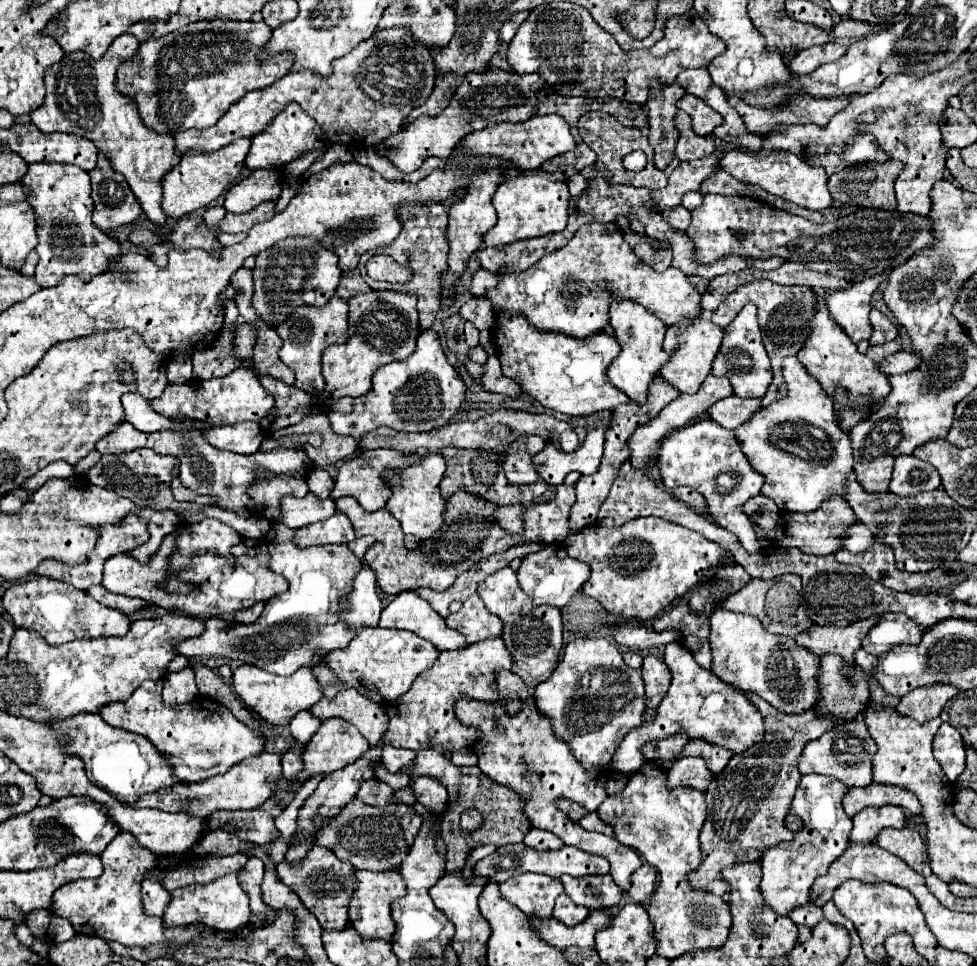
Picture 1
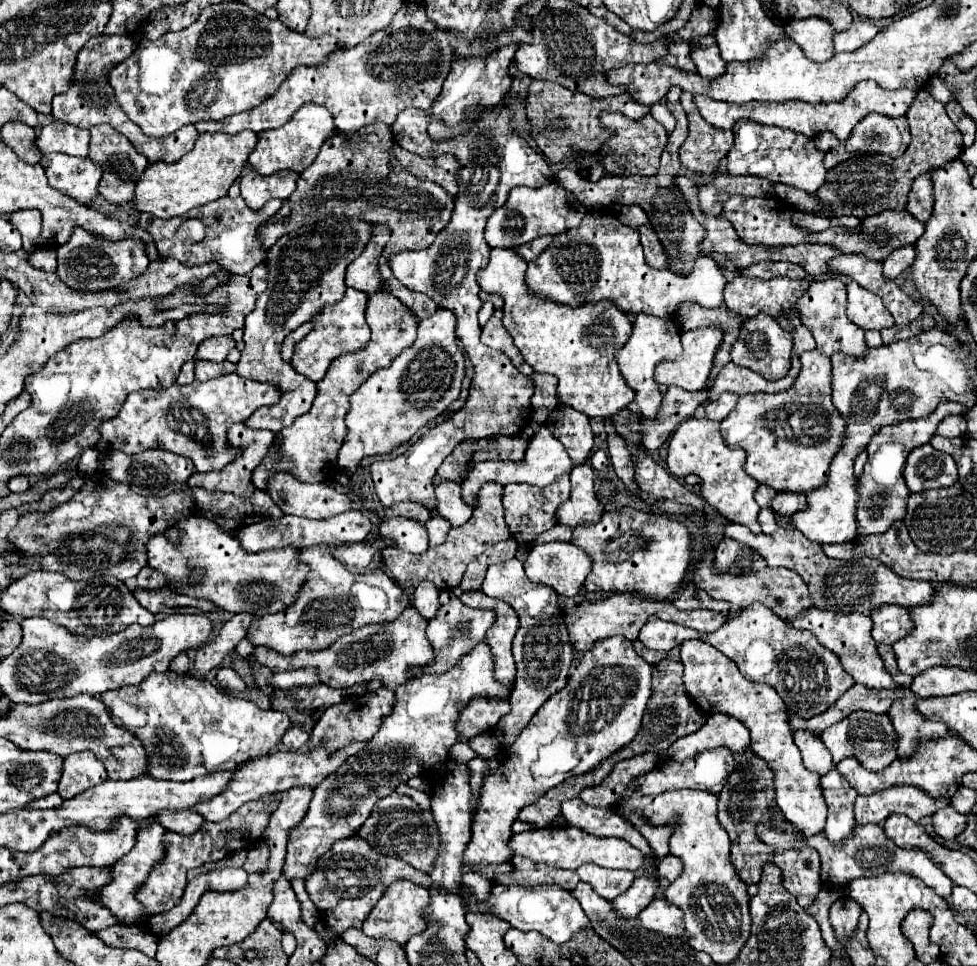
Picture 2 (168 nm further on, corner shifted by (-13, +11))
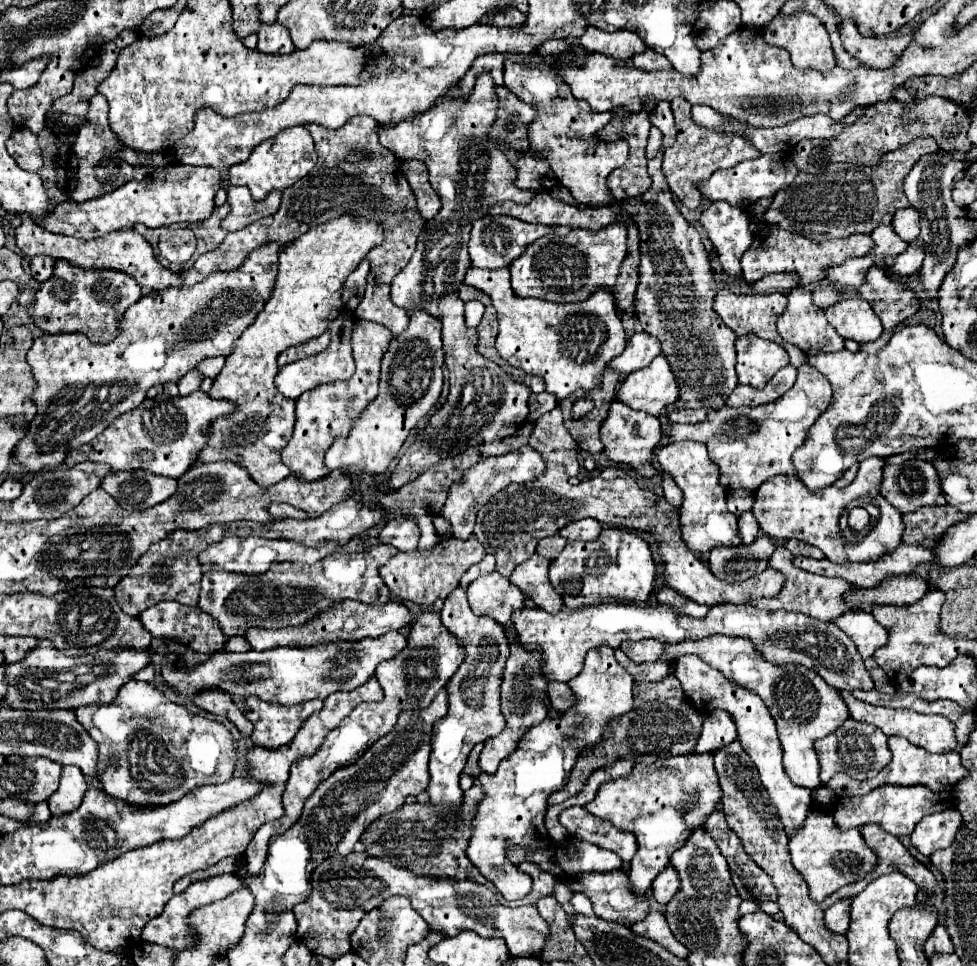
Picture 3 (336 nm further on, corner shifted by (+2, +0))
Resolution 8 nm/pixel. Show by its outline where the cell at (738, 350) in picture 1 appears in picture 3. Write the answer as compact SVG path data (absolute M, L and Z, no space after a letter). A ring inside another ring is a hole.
M752 334L736 340L736 352L738 380L752 388L764 388L780 368L790 364L788 352L782 346Z

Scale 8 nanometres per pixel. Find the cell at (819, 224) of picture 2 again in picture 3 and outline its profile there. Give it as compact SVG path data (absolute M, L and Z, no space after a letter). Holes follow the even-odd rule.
M764 224L760 228L760 232L754 236L752 246L742 256L742 278L748 284L754 284L756 280L760 280L768 274L792 272L800 278L800 282L798 282L800 286L816 284L816 282L824 280L828 268L832 268L836 264L844 264L850 258L868 256L872 248L874 248L874 242L868 234L854 234L854 236L848 236L848 238L836 238L836 240L830 240L830 242L816 244L816 242L804 238L804 236L782 232L776 226Z

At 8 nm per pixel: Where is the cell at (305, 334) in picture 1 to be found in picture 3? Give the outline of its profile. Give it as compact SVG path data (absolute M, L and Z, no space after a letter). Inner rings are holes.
M342 312L336 320L330 322L328 326L328 332L332 332L332 344L316 354L316 356L310 356L310 358L304 358L304 360L298 360L294 364L288 364L284 366L278 376L276 376L276 388L286 396L286 398L292 398L296 400L300 394L320 386L320 384L326 384L326 382L336 382L336 380L348 380L352 378L352 372L354 372L354 360L352 360L352 348L350 348L350 332L352 332L352 324L354 324L354 316L350 312Z

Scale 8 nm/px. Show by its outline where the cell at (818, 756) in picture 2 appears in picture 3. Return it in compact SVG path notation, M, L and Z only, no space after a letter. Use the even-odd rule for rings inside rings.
M714 634L704 640L684 640L678 644L666 644L660 640L638 640L638 642L624 642L620 646L624 654L630 656L630 660L642 664L642 662L658 662L658 660L678 660L684 654L696 654L706 664L720 670L730 682L744 686L752 692L756 692L768 706L776 726L778 736L784 748L784 768L790 780L802 788L818 788L822 782L818 778L820 766L814 750L814 742L818 738L824 738L832 732L836 732L844 720L848 720L848 708L840 700L838 692L828 686L814 670L808 670L798 664L786 664L786 666L772 666L766 664L762 656L756 654L752 644L744 638L732 638L724 634Z

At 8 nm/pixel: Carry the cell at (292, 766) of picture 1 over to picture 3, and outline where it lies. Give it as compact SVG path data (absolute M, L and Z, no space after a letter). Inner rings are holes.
M250 696L246 700L244 716L254 724L252 742L264 748L280 748L296 736L300 726L308 716L320 712L322 700L308 700L304 704L296 704L292 708L264 704L264 700L256 700Z

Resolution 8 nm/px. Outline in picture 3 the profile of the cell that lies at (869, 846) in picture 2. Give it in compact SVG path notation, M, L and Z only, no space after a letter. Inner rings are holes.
M824 810L808 812L804 824L790 836L790 854L792 854L794 868L808 882L810 898L814 902L822 902L824 898L834 894L838 888L862 880L876 866L876 856L864 844L864 838L858 832L858 828L840 830L834 824L832 814Z

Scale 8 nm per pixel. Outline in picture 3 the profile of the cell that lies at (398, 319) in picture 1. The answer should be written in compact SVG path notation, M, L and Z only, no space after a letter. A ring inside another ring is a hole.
M356 320L352 330L352 354L356 360L356 372L346 382L332 382L314 388L312 392L304 392L300 400L296 400L296 424L294 434L286 448L282 450L282 462L292 470L302 474L302 480L320 480L330 474L324 464L326 450L334 444L336 438L348 436L352 424L360 412L366 410L370 402L378 396L380 382L380 360L388 350L392 340L392 332L380 324L372 324L366 320Z

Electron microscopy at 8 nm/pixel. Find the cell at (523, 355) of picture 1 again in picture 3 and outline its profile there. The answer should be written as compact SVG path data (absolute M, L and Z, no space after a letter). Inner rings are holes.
M470 266L464 282L492 298L500 322L496 338L498 354L514 368L544 378L546 390L558 400L574 390L598 388L600 372L626 348L624 326L616 314L614 296L608 288L598 288L584 302L556 304L540 298L518 298L510 288L508 268L482 270Z

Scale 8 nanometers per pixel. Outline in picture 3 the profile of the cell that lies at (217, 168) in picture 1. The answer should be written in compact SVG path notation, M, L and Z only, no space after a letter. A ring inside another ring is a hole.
M174 162L148 174L140 182L132 180L104 196L96 196L86 202L60 202L48 216L36 222L48 232L82 240L94 240L114 230L132 228L138 222L146 224L148 228L170 226L174 222L202 222L214 210L214 194L218 192L220 182L220 172L212 166L186 166Z

